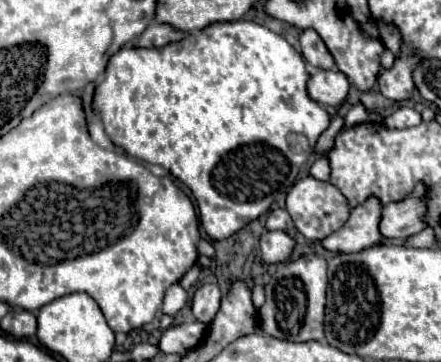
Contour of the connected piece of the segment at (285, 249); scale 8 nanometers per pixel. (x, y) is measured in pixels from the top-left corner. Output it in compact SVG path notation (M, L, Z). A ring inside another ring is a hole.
M280 230L264 232L260 236L260 252L262 252L262 260L266 264L286 262L292 254L292 248L294 248L294 240Z

